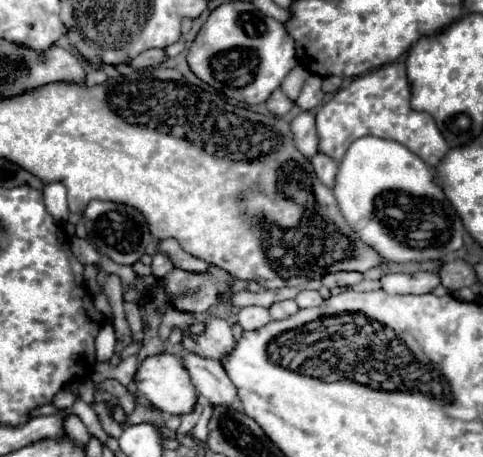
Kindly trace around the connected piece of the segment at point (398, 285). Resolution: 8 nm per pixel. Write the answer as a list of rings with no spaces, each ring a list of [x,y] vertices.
[[[418,271],[418,273],[388,273],[380,277],[382,289],[388,295],[422,295],[430,293],[436,285],[440,285],[440,277],[430,271]]]

